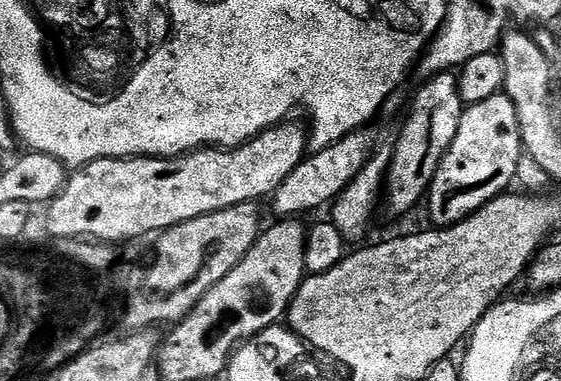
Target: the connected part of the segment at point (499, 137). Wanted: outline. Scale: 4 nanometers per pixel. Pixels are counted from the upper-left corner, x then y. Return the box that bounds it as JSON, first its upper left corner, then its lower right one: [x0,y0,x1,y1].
[426,96,523,225]

